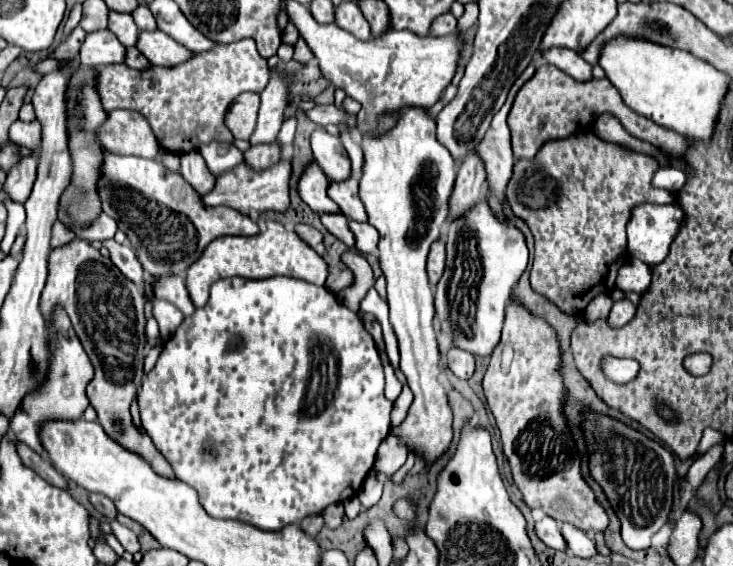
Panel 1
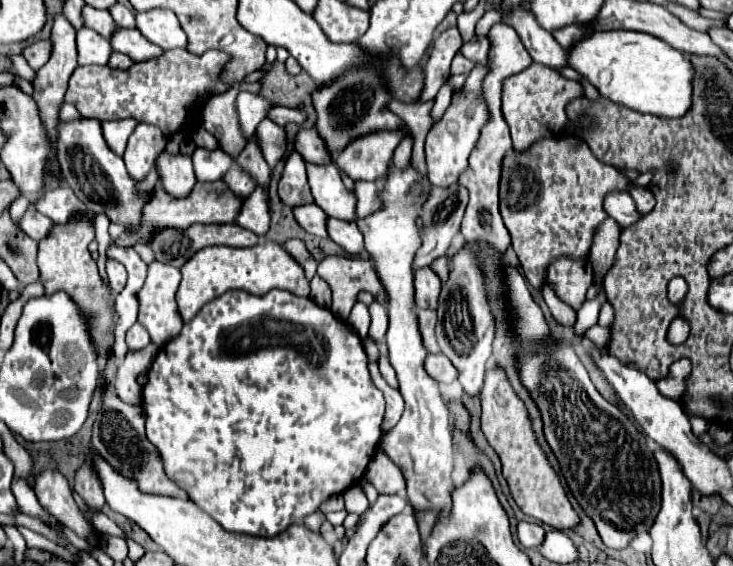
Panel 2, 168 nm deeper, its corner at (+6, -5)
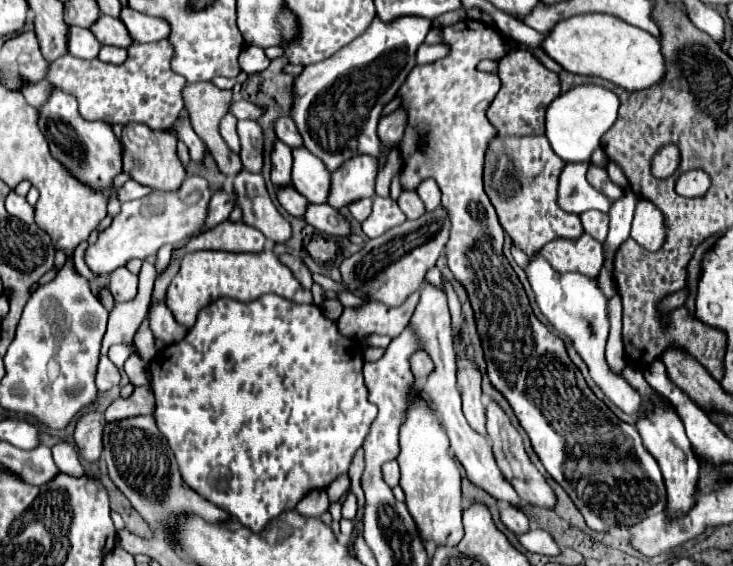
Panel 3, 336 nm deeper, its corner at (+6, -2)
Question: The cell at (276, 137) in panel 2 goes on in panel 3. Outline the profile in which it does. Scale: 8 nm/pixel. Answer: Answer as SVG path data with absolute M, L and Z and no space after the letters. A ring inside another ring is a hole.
M256 120L238 122L238 134L242 142L240 158L246 170L260 172L264 162L264 132Z

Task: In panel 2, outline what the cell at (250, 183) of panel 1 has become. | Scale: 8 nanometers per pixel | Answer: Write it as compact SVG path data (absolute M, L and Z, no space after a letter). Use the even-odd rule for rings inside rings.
M224 181L196 183L194 189L190 191L190 195L180 197L180 199L168 195L164 189L158 187L156 193L152 195L152 199L142 209L142 217L140 217L138 229L126 229L122 237L112 241L112 245L116 245L116 247L150 245L150 241L154 239L154 235L158 235L158 231L164 231L164 229L180 229L180 231L184 231L184 229L188 229L194 223L202 223L202 225L234 223L234 219L236 219L236 215L240 211L240 205L242 205L242 199L234 197Z

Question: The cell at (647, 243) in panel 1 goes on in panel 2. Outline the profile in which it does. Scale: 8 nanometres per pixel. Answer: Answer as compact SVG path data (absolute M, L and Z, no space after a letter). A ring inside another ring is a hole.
M612 191L610 195L606 195L604 199L604 207L606 207L606 213L624 229L628 225L634 225L638 223L642 217L638 215L636 211L636 205L630 197L630 193L626 191Z

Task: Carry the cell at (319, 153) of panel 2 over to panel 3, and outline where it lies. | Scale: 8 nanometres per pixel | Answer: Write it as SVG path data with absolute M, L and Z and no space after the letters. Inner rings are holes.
M290 116L278 118L278 122L276 122L276 136L284 144L288 144L290 148L304 146L304 140L302 140L302 136L300 136L300 132L298 132L298 128L296 128L296 124L294 124L294 120Z

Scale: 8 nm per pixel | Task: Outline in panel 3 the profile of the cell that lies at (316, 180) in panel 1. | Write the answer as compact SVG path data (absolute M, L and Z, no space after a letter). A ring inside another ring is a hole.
M276 142L270 158L272 158L272 182L278 188L292 186L292 150L286 144Z

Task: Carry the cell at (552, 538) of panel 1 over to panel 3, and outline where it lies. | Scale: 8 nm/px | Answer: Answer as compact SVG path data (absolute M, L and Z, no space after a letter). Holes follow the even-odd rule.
M500 504L500 518L502 518L504 526L510 528L516 536L530 530L530 520L522 512L518 512L516 508L512 508L508 504Z

